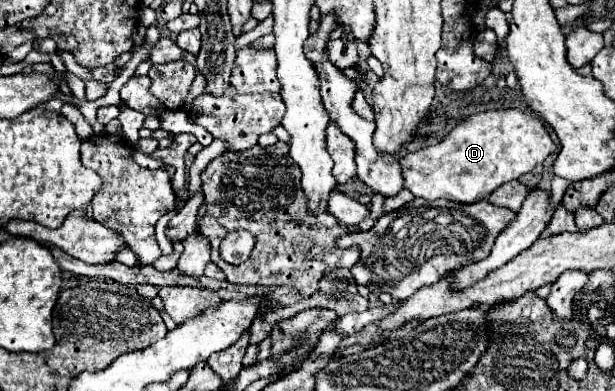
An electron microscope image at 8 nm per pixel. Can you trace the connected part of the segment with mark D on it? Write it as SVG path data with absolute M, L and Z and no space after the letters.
M514 108L512 110L488 110L488 112L472 114L466 120L462 120L438 144L424 146L416 152L408 152L404 158L400 158L400 166L402 166L402 174L406 180L406 188L414 196L420 196L426 200L446 198L446 200L470 204L470 202L478 202L490 196L492 190L496 190L498 186L530 172L538 164L542 164L546 156L552 154L554 150L556 150L556 144L552 142L548 130L544 128L544 122L538 116L520 112Z

